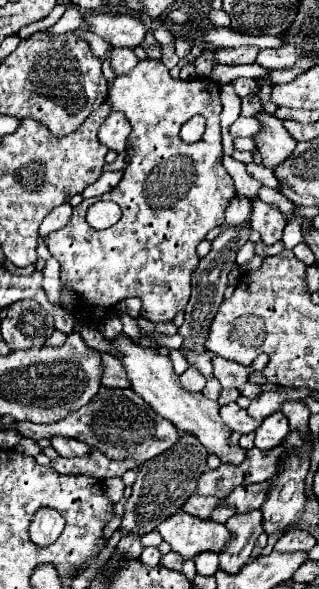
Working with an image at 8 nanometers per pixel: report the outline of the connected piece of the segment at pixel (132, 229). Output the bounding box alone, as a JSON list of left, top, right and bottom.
[46,60,234,322]

